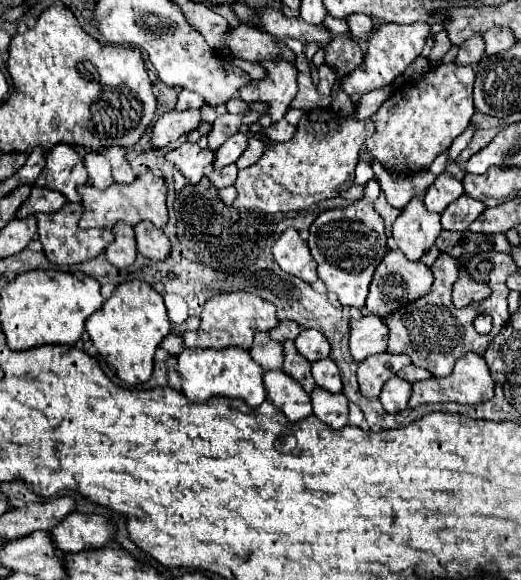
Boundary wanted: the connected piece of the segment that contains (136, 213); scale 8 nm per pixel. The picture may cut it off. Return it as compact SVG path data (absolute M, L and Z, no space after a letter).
M147 171L137 175L137 179L129 185L113 183L111 187L99 191L97 187L91 187L89 183L85 187L79 187L81 203L83 203L83 215L79 219L79 227L113 227L117 221L125 221L129 225L137 225L139 221L151 221L157 227L163 227L167 223L167 207L165 207L165 181L163 177Z

